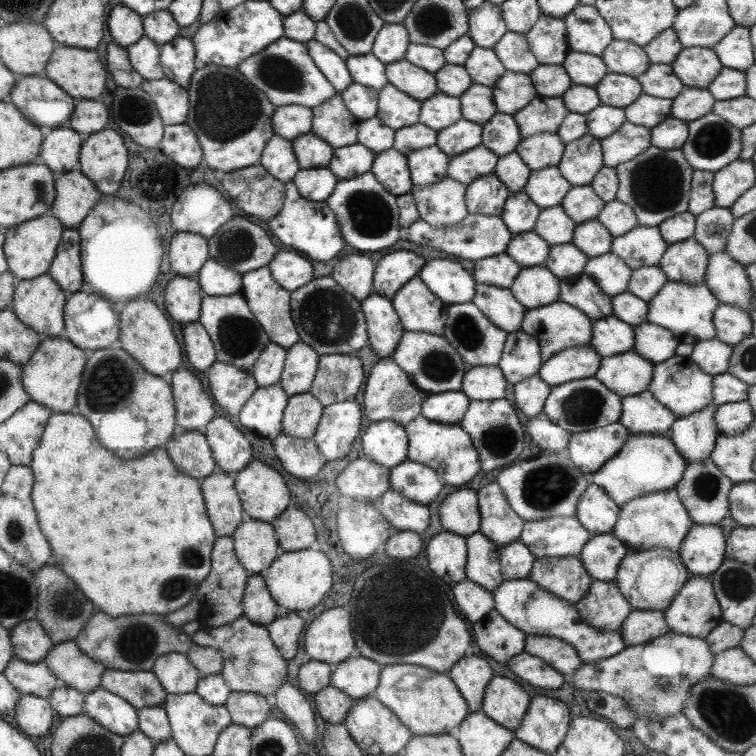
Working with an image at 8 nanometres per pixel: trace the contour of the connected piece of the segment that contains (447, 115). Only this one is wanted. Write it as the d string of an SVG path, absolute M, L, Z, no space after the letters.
M439 89L429 98L420 101L418 122L439 131L461 119L460 100L443 94Z

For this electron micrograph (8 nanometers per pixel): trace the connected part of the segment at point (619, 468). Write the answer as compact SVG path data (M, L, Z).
M630 434L619 451L594 473L584 475L587 484L596 484L620 507L635 497L673 489L683 476L686 460L664 435Z

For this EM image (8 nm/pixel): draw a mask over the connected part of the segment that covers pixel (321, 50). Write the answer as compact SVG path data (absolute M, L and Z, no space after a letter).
M313 39L308 40L304 45L308 50L311 61L314 62L314 66L321 71L321 74L335 88L337 93L340 93L352 83L342 57L337 56L330 48Z

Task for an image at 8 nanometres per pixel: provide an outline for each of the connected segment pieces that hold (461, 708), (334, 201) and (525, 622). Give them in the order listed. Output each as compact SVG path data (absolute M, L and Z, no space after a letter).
M414 664L381 666L372 696L389 709L410 733L417 736L450 734L468 715L468 706L447 674L431 672Z
M370 170L355 178L338 179L331 195L324 200L324 203L335 214L335 222L343 240L357 250L377 252L381 248L391 246L403 236L398 226L396 196L387 192Z
M531 579L504 580L492 592L494 609L513 627L526 635L550 636L570 644L583 663L606 659L626 646L619 631L597 631L581 620L573 604L544 591Z

